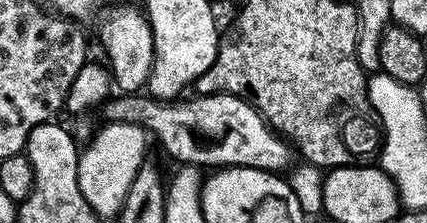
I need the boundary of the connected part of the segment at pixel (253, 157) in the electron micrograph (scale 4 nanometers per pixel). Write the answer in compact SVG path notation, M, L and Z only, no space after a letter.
M143 92L117 94L103 104L101 113L106 123L142 128L150 137L152 134L163 145L164 152L172 154L179 164L196 168L248 166L272 172L290 171L297 158L292 143L278 130L271 129L270 122L256 106L235 94L218 93L169 102L160 102Z

